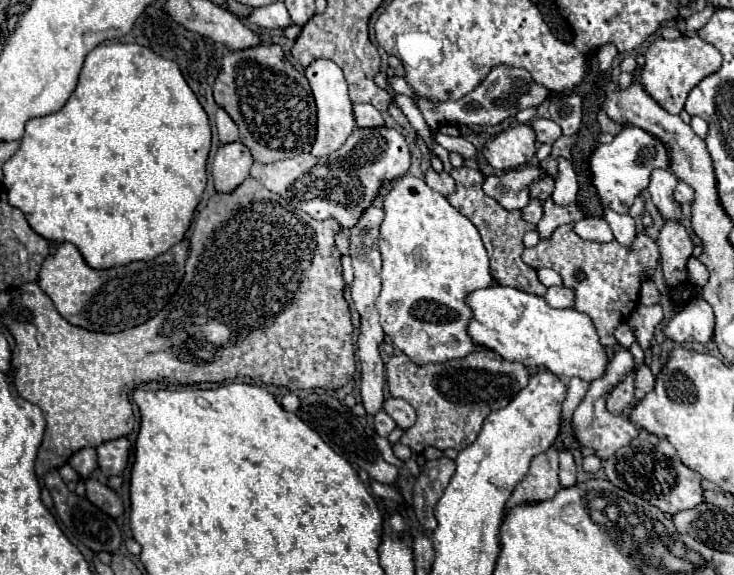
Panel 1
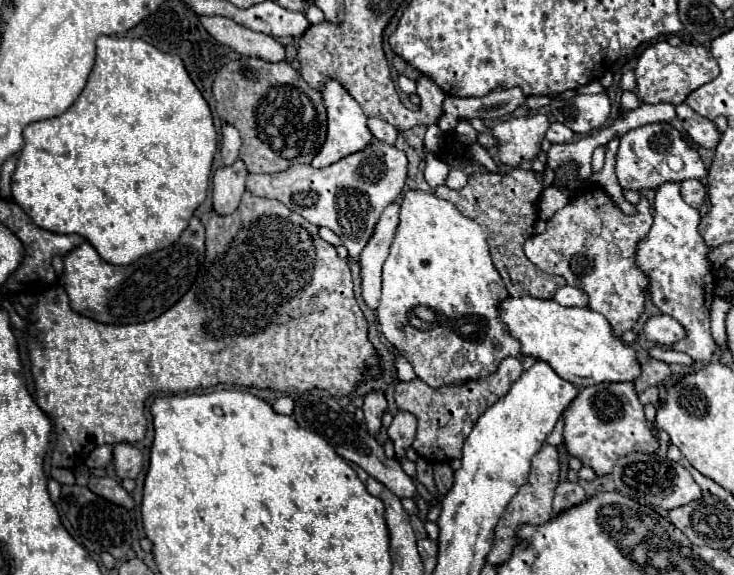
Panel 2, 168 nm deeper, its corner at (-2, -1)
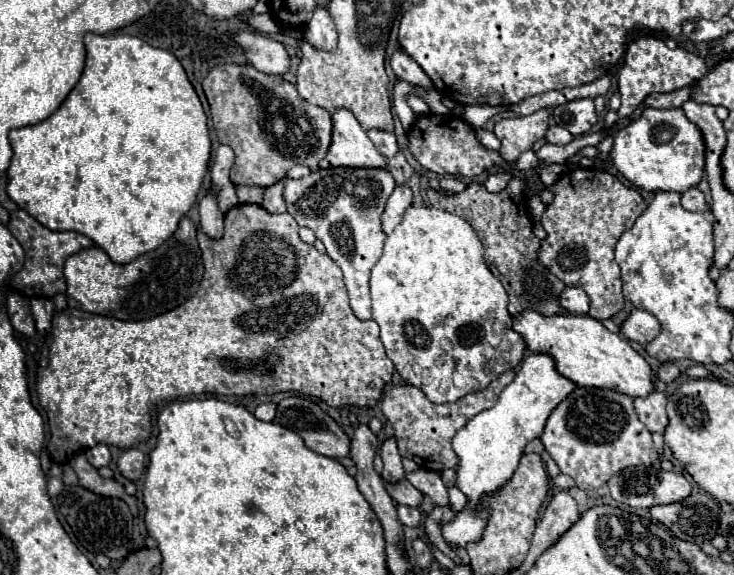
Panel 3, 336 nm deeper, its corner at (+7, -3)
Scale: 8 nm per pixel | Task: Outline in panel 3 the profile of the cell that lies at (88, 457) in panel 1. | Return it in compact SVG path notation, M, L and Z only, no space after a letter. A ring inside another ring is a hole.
M96 445L96 447L86 451L86 459L94 467L104 467L110 463L110 451L106 445Z

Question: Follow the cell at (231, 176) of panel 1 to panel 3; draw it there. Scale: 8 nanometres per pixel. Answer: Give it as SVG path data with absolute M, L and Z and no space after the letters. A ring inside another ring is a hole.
M208 191L202 199L200 199L200 227L208 237L222 237L224 231L224 215L220 213L218 205L216 205L216 195L212 191Z

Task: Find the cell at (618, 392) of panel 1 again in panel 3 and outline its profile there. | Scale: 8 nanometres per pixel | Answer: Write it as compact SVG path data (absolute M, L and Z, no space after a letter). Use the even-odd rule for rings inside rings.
M662 363L660 369L658 369L658 373L656 373L656 377L660 381L664 381L664 383L672 383L678 375L680 375L680 369L674 363Z

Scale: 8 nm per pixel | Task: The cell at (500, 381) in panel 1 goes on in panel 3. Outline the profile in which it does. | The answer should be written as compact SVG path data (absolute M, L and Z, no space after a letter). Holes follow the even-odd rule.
M506 371L502 373L498 379L494 379L486 389L476 391L476 393L468 393L464 397L460 397L454 403L444 403L444 405L436 405L432 401L428 401L428 397L424 397L424 393L420 389L416 389L414 385L396 385L392 387L382 401L382 413L386 415L386 419L392 423L396 439L398 439L398 449L402 457L414 459L418 467L426 469L426 471L442 471L446 467L454 469L458 459L456 453L450 447L452 437L458 433L458 429L462 429L476 413L490 409L496 401L500 391L514 379L514 371Z

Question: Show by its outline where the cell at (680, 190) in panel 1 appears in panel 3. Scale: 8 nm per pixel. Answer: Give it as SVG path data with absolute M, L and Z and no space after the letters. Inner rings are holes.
M696 187L686 189L686 191L682 193L682 207L688 209L688 211L706 211L706 209L708 209L702 191L696 189Z

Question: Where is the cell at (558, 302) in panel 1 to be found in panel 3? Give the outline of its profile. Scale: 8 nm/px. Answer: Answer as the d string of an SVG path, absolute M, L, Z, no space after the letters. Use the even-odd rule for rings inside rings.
M566 287L562 291L558 303L568 313L576 313L576 315L586 315L588 313L588 307L590 307L588 305L588 295L580 287Z

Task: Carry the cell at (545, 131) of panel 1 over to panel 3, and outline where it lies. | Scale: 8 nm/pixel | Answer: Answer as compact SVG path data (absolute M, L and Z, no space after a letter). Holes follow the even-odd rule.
M558 125L550 127L548 133L546 133L546 141L548 141L548 143L556 143L556 145L566 145L566 143L570 143L572 139L574 139L574 137L572 137L564 127L558 127Z

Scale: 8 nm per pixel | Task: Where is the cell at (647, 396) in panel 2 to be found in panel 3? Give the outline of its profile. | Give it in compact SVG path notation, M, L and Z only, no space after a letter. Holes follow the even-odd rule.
M652 391L646 397L636 397L634 399L634 409L640 417L640 421L654 433L664 433L668 425L668 415L666 415L666 397L660 391Z

